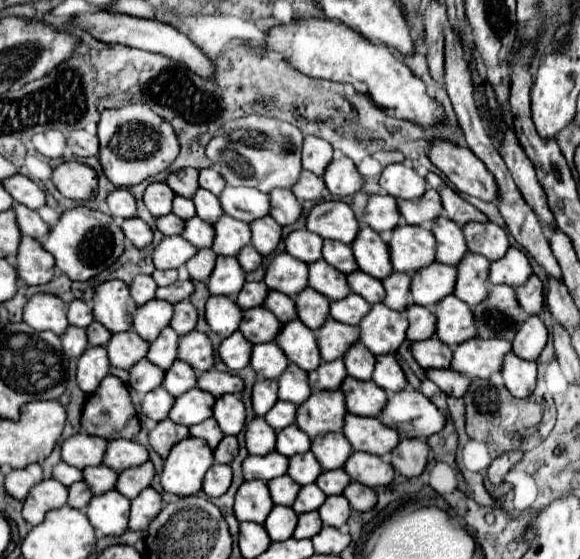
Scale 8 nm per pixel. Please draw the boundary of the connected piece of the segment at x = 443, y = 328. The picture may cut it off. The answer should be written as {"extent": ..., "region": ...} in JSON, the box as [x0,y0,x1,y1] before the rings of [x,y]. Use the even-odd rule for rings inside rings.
{"extent":[433,296,475,346],"region":[[[447,296],[433,306],[437,324],[435,336],[447,346],[455,346],[475,336],[475,322],[471,308],[455,296]]]}

